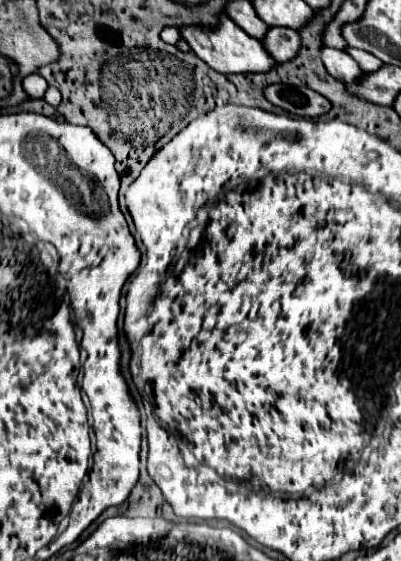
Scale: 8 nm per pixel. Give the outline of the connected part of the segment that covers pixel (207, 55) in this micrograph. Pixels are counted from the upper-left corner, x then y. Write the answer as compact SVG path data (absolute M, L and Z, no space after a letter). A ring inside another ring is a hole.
M221 16L221 24L215 30L207 30L201 26L185 26L181 30L181 36L191 44L193 52L207 62L213 70L221 72L221 74L247 74L247 72L265 72L265 70L273 70L273 66L277 64L277 60L263 48L263 44L259 40L255 40L253 36L249 36L247 32L243 32L231 18Z

